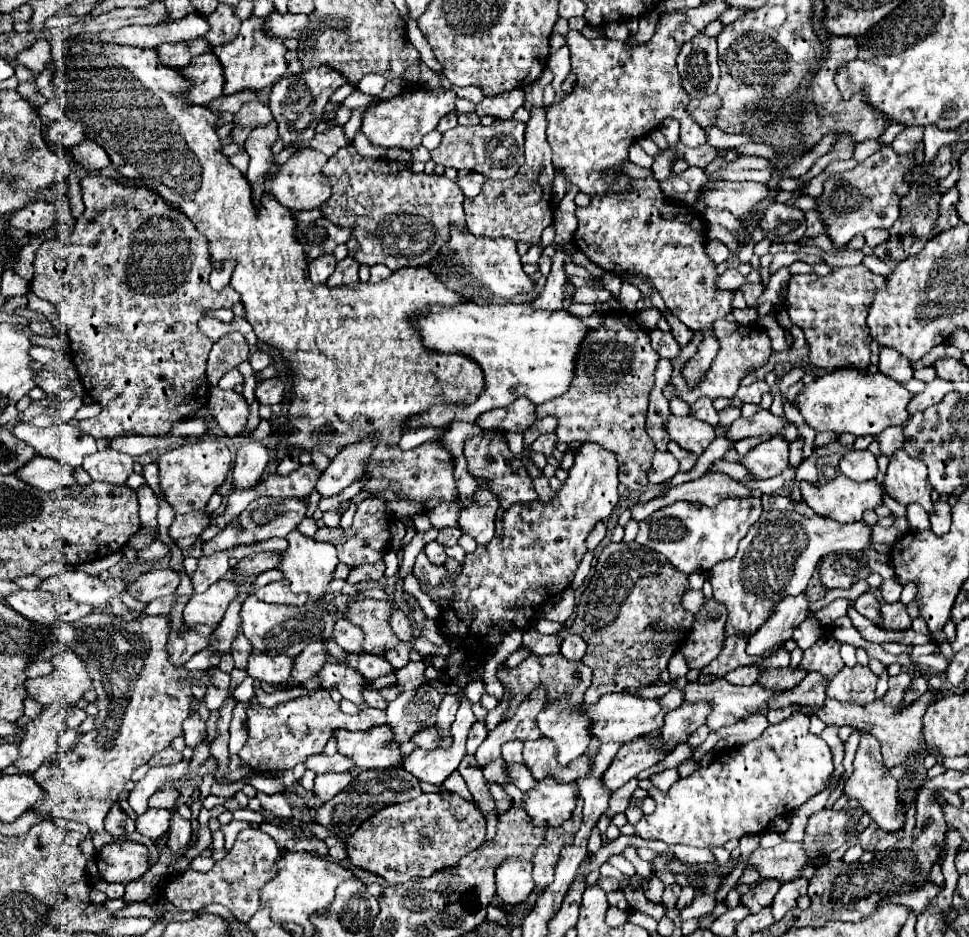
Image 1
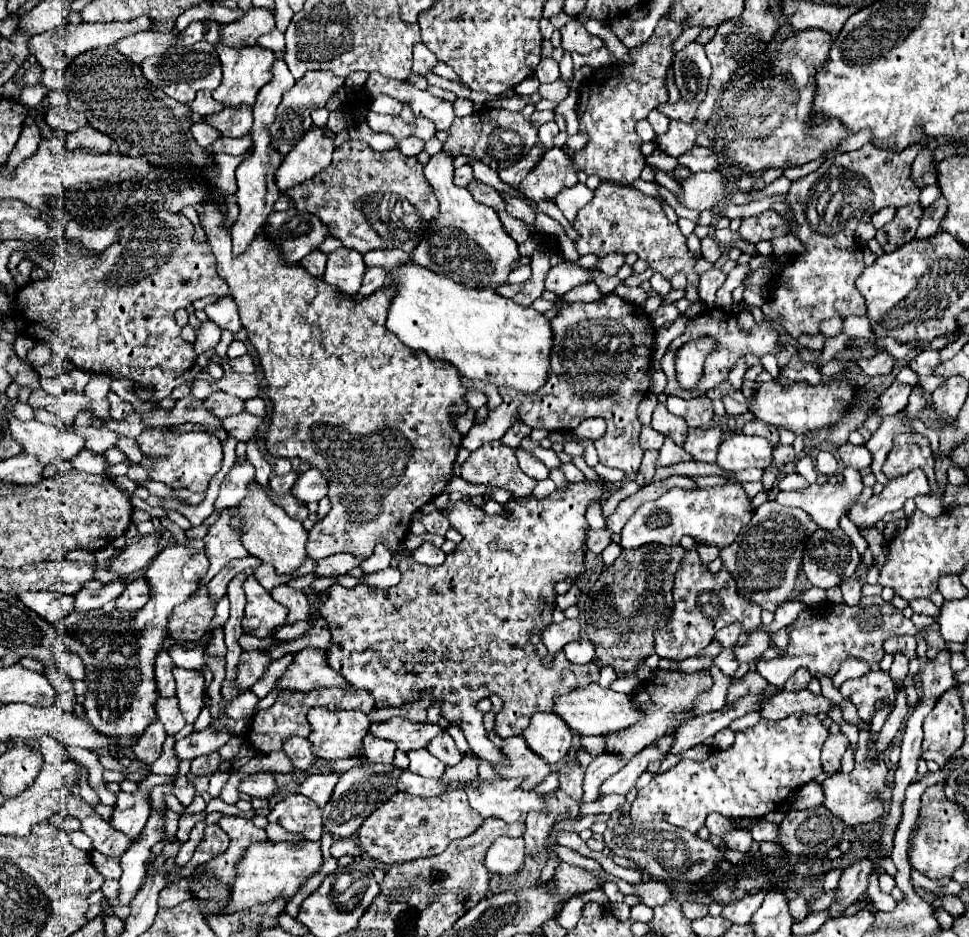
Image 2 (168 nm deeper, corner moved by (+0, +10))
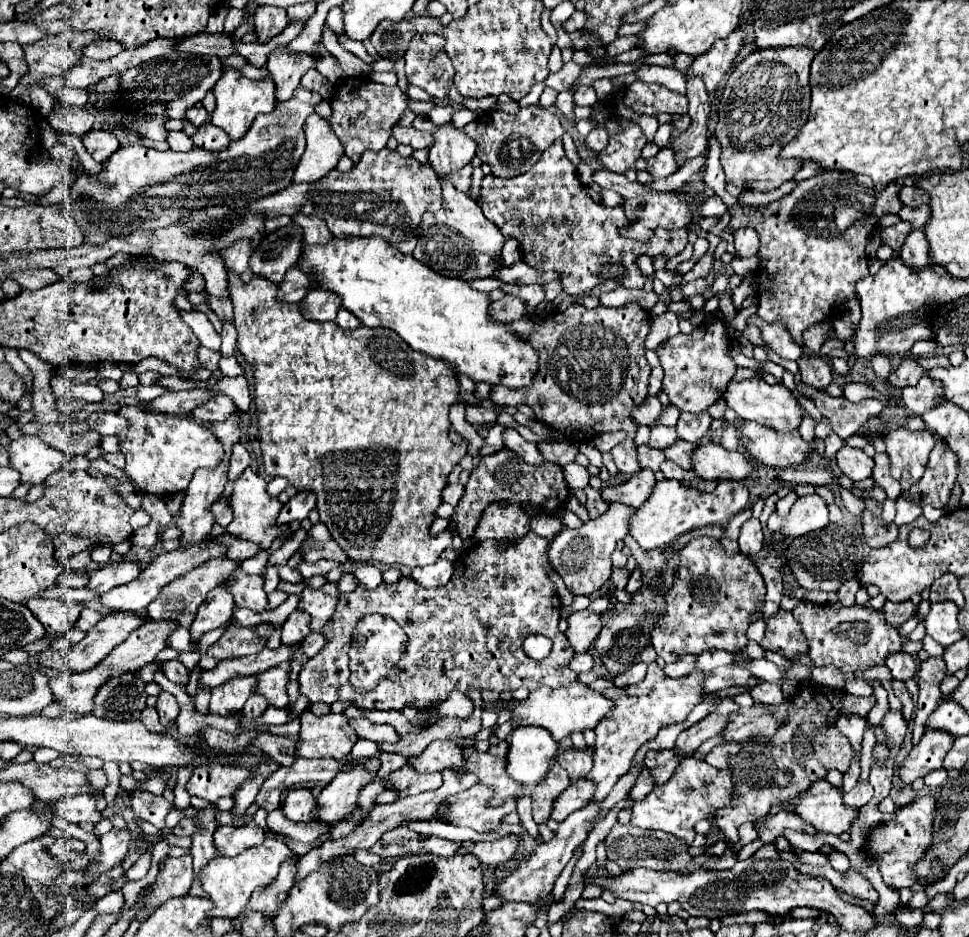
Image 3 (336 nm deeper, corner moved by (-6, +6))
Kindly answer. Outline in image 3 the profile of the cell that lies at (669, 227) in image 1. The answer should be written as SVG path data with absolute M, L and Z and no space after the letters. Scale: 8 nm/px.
M556 140L544 154L540 156L538 164L528 170L526 174L520 174L516 178L500 180L492 174L484 176L482 180L482 194L480 194L480 206L484 210L484 216L492 220L506 238L516 238L520 242L520 248L524 252L524 262L536 270L558 270L562 272L562 286L568 294L582 294L590 288L594 288L594 272L606 262L614 260L630 268L640 254L648 254L650 258L664 256L666 260L674 258L678 252L682 252L688 244L688 232L682 230L654 230L652 238L648 242L634 242L632 238L626 238L622 232L628 230L628 220L624 214L624 206L606 208L596 204L590 196L584 194L580 182L578 182L576 167L564 154L562 140Z

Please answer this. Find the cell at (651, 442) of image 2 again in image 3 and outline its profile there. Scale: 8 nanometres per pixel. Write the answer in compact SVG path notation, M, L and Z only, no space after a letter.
M642 444L638 448L638 456L640 456L640 466L642 468L652 468L654 472L660 470L660 464L666 460L664 458L664 450L660 448L650 448L648 444Z

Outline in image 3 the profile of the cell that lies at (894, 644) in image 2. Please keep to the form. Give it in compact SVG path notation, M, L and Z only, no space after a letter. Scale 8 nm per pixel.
M906 652L890 654L888 660L886 660L886 666L890 668L892 678L894 680L902 680L902 682L906 682L908 678L914 678L914 674L918 670L916 658L912 654L906 654Z

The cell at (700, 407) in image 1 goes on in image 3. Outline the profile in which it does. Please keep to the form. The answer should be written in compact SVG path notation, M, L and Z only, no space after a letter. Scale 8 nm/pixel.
M706 410L700 414L680 412L680 420L676 424L676 430L678 430L678 436L682 440L700 442L702 436L710 430L710 424L712 424L712 416Z

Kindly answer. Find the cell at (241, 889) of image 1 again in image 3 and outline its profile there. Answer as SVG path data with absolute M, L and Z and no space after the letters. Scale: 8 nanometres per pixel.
M246 822L244 826L218 826L214 832L214 844L222 856L242 854L252 846L260 846L260 842L264 842L264 830L254 826L254 822Z

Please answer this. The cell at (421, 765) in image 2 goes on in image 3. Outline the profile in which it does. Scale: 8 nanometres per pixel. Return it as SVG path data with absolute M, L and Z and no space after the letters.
M404 764L400 770L390 774L390 784L402 792L402 796L420 794L426 790L436 790L442 786L442 774L420 774L412 768L412 764Z

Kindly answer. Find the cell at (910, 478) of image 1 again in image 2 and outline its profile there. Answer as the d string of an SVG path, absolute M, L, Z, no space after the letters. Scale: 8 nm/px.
M918 432L898 434L894 438L894 446L884 462L884 474L892 480L892 478L908 474L914 468L924 468L926 474L930 474L930 470L934 470L930 442L926 436L922 436Z

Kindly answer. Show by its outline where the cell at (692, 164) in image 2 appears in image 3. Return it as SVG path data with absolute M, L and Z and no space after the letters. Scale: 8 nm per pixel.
M662 148L658 152L658 156L654 156L652 160L648 160L648 172L654 176L654 178L664 178L664 176L670 176L674 174L682 164L678 164L674 160L674 150L672 148Z

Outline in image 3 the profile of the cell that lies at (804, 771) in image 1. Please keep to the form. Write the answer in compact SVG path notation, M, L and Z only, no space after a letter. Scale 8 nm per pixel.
M694 756L684 758L684 762L678 764L676 772L668 782L656 786L644 800L632 806L632 824L648 830L664 830L680 838L684 844L692 844L696 836L694 824L698 820L712 818L720 808L732 802L732 796L734 796L732 770L728 768L718 770L704 760L696 760Z

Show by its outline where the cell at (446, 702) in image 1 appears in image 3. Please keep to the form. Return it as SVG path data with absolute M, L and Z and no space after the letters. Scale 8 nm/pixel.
M430 744L420 756L410 758L408 760L418 772L442 772L446 768L450 770L464 770L466 768L466 758L462 754L462 750L456 744Z

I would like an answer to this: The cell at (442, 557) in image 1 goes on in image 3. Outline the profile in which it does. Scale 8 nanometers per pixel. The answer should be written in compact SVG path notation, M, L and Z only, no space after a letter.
M440 558L440 560L434 562L432 566L414 568L410 576L412 576L418 584L422 584L422 586L426 586L426 588L438 588L438 586L444 586L444 584L450 580L452 572L454 572L452 562Z

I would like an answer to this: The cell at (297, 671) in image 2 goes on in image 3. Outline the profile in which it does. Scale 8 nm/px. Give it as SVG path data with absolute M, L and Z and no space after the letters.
M288 662L278 664L262 674L258 674L258 692L268 698L276 708L288 706Z

